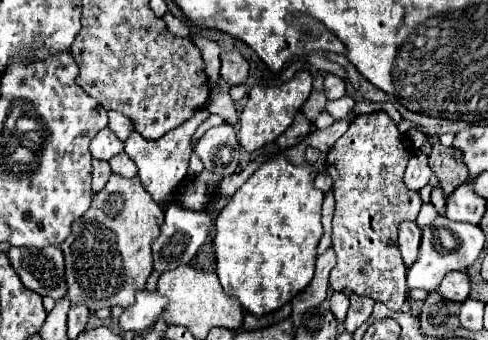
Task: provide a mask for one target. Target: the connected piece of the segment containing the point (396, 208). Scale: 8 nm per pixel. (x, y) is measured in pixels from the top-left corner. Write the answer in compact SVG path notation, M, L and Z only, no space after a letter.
M385 112L359 114L349 130L333 144L327 156L327 174L333 178L335 216L333 216L333 248L337 252L337 266L331 270L329 288L339 292L343 288L373 298L391 310L401 310L407 298L405 264L397 246L397 228L403 220L415 220L423 204L419 192L411 192L403 184L403 172L409 160L407 138L397 130L395 122Z

